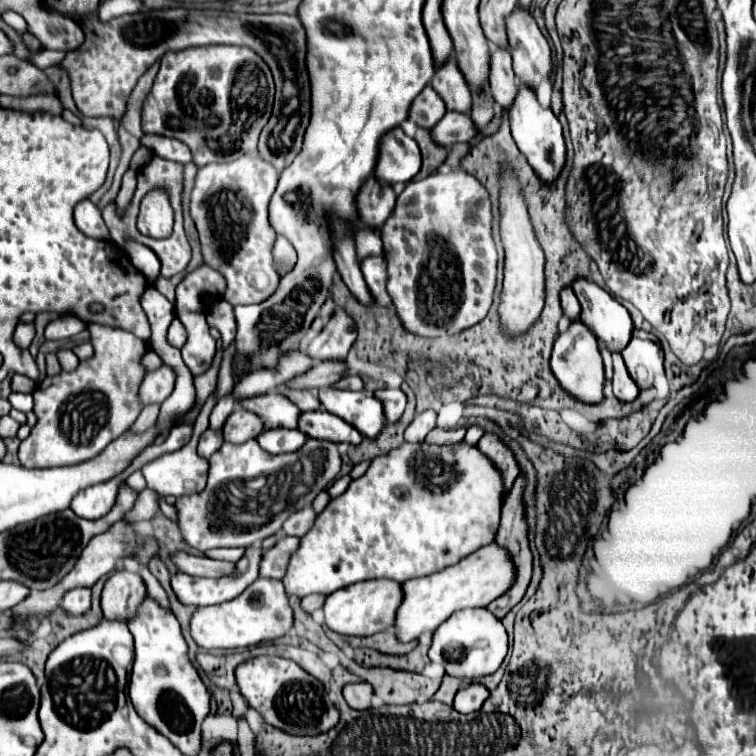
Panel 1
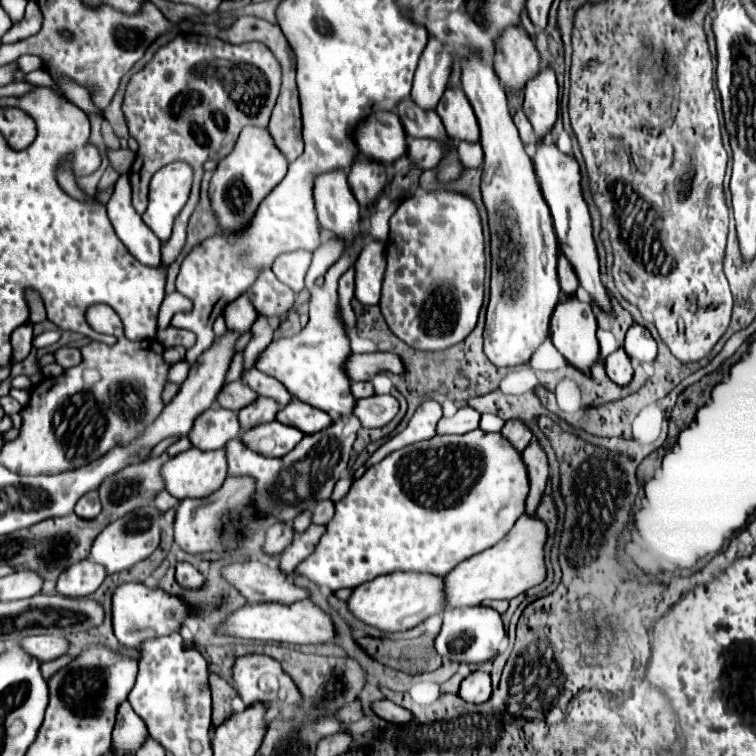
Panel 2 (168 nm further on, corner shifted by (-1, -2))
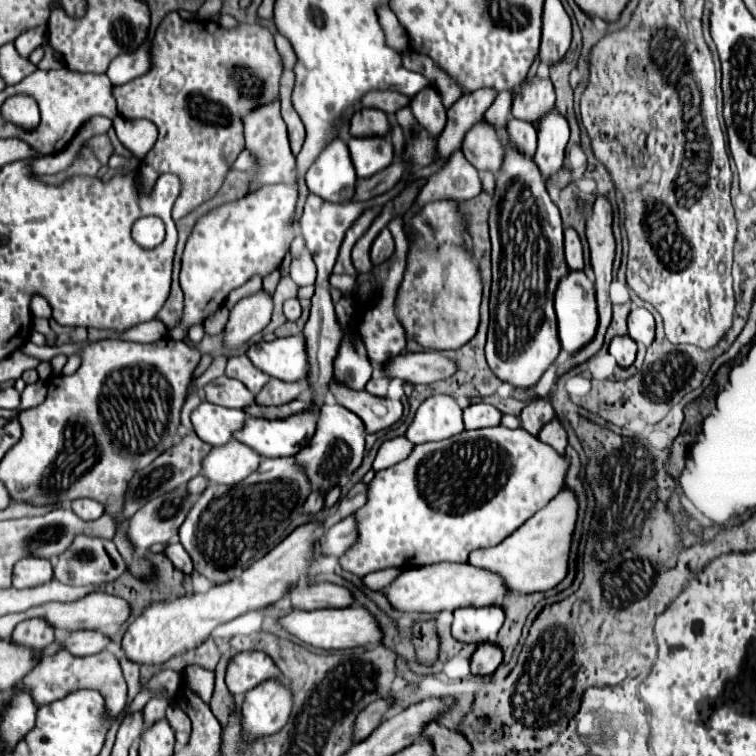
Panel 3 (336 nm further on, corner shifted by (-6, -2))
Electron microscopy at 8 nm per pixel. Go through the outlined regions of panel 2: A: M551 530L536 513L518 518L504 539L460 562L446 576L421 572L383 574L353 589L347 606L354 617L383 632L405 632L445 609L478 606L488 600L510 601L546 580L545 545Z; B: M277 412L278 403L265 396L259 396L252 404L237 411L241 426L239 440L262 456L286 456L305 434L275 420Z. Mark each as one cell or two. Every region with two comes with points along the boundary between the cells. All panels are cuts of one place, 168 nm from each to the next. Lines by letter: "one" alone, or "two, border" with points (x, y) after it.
A: two, border (443, 576), (443, 594), (446, 599), (447, 608)
B: two, border (274, 419), (258, 423), (241, 432)

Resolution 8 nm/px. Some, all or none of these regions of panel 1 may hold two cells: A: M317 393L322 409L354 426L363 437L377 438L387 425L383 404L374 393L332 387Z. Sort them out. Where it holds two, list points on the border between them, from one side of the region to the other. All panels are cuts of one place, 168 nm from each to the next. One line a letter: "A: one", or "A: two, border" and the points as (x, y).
A: one

